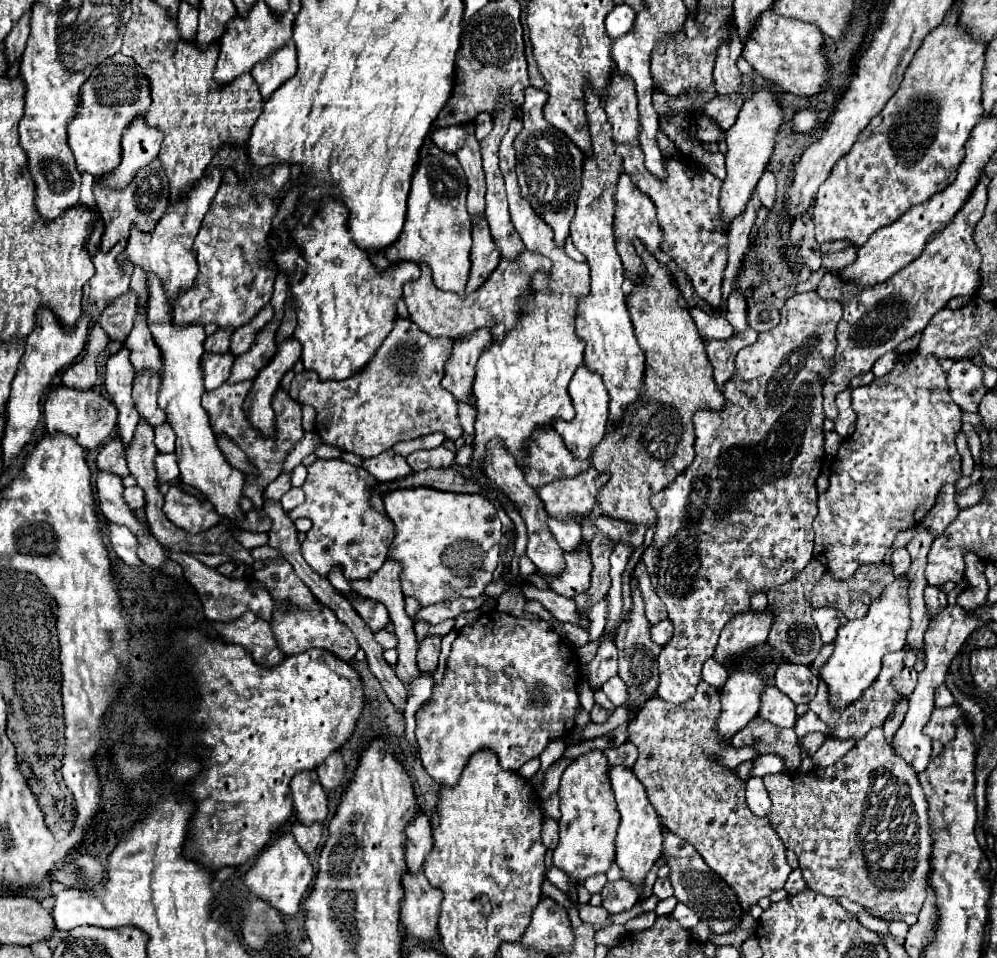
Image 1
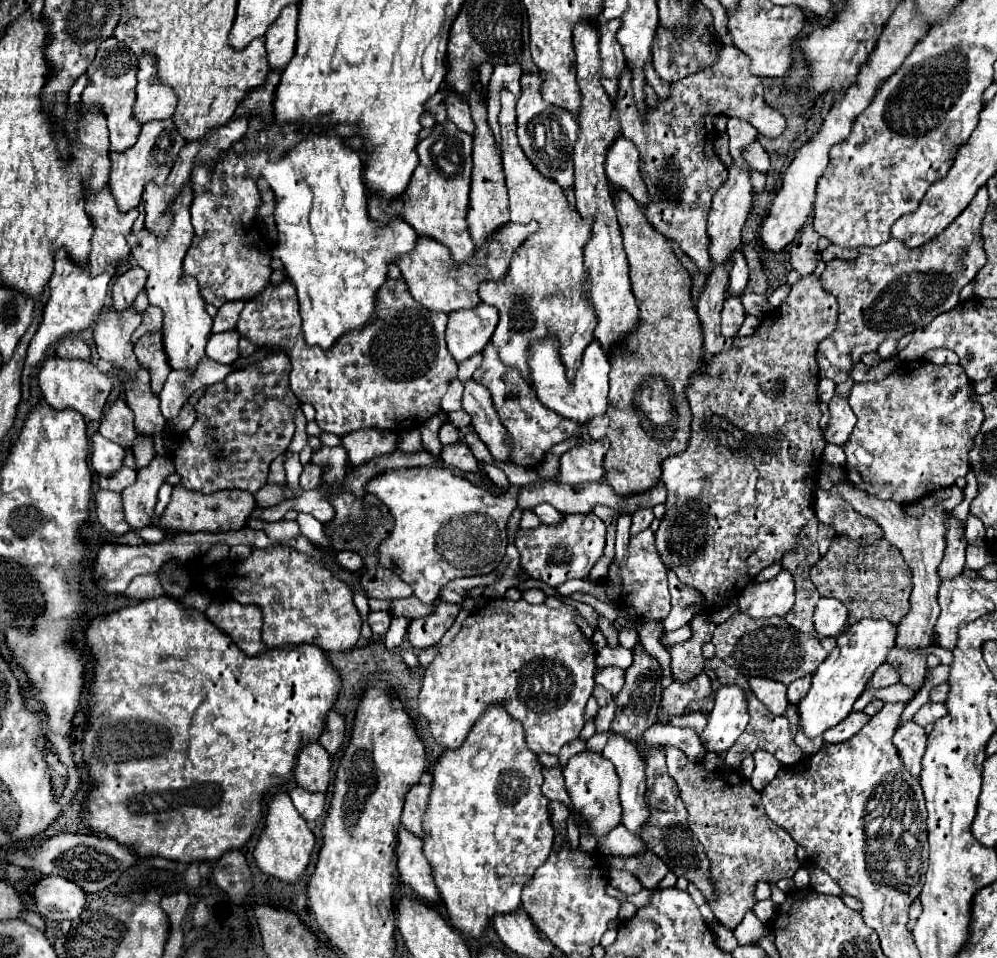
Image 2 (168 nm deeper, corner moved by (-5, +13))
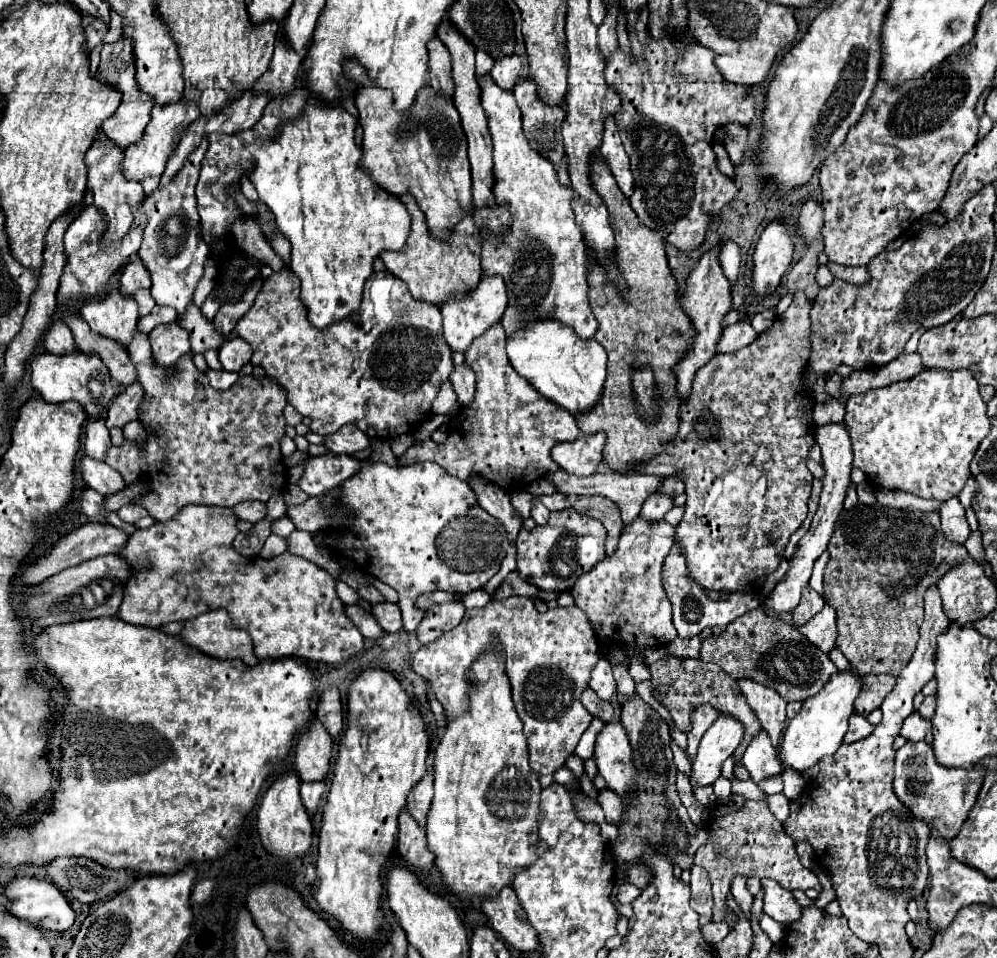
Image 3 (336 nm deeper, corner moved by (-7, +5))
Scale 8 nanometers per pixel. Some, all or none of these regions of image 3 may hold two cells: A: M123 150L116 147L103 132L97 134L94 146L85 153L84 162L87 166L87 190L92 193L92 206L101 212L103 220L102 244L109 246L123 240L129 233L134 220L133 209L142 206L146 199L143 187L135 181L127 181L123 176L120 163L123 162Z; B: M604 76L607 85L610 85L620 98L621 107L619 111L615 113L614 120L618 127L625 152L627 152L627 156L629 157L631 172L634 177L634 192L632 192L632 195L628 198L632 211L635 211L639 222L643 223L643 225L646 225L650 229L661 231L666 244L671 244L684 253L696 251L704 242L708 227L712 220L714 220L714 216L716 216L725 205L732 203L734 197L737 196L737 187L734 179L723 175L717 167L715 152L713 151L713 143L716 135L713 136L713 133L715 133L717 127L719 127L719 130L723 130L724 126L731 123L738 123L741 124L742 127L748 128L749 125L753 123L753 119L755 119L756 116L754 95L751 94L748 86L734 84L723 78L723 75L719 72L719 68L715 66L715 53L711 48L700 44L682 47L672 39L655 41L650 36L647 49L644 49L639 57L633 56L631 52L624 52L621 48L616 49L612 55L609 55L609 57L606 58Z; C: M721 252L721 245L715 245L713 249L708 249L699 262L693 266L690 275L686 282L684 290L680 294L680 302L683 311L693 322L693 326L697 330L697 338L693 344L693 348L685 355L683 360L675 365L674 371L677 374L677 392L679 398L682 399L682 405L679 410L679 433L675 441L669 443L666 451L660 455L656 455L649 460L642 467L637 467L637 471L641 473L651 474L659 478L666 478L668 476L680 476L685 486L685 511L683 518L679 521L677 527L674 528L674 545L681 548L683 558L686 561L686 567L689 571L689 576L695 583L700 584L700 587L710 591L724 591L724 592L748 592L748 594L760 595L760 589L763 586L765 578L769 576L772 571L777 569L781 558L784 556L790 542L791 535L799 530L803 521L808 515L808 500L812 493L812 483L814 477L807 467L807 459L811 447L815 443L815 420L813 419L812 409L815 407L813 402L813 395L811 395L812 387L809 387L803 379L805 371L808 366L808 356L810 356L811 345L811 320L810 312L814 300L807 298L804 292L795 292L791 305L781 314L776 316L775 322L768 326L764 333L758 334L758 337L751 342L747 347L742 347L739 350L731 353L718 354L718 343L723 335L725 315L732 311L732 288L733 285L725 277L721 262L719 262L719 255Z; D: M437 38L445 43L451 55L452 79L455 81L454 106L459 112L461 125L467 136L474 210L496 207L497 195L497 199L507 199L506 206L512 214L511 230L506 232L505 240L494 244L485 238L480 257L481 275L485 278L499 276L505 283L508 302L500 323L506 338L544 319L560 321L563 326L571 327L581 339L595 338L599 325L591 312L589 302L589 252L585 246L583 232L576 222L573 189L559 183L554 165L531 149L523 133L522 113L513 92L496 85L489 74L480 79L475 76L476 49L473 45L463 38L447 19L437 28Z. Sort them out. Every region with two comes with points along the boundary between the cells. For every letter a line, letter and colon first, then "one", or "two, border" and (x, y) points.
A: one
B: one
C: two, border (717, 354), (695, 373), (690, 393), (682, 400)
D: two, border (478, 79), (480, 101), (491, 137), (491, 171), (494, 175), (491, 190), (495, 194)

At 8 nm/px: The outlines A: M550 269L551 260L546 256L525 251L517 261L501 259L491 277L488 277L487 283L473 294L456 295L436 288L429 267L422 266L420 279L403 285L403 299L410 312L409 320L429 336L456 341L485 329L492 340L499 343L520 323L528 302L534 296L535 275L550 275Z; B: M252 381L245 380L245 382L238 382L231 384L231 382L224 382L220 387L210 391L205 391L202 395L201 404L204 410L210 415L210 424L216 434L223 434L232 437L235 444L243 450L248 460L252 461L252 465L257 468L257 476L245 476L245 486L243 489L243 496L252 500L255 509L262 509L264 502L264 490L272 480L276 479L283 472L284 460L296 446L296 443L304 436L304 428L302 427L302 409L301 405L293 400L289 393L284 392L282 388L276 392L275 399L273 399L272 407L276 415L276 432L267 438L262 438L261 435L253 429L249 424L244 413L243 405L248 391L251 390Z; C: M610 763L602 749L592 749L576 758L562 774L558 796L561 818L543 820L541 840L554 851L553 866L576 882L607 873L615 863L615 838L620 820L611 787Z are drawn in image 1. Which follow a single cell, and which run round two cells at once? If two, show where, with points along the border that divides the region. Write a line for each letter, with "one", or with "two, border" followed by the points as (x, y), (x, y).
A: one
B: one
C: two, border (557, 820), (558, 840), (553, 850)

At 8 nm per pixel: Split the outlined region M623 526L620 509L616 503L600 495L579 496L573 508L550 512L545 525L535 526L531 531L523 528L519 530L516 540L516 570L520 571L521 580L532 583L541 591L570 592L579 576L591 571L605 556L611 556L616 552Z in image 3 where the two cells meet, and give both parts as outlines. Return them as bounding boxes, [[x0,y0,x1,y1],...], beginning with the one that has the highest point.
[[574,495,624,556],[517,508,607,592]]

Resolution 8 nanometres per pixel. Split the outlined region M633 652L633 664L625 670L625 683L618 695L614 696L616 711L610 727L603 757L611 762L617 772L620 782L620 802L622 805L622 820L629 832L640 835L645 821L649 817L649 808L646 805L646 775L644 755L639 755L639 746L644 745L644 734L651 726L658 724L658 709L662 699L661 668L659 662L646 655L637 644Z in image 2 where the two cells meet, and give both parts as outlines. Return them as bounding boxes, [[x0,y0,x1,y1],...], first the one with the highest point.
[[610,644,662,745],[603,732,649,835]]

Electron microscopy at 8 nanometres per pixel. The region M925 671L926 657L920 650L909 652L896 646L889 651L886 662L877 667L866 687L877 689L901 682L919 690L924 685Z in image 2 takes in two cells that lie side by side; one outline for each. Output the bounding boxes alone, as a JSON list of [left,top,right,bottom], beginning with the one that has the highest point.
[[886,646,926,690],[866,662,900,689]]

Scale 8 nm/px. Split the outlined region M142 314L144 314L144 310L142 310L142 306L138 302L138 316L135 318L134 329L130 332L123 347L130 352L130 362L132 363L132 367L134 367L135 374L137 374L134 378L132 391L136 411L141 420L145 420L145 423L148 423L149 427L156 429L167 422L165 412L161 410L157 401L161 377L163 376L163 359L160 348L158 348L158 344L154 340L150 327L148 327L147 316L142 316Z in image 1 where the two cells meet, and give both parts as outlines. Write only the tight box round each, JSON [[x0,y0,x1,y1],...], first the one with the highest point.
[[123,302,163,377],[132,371,167,429]]

